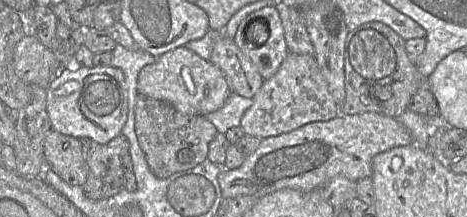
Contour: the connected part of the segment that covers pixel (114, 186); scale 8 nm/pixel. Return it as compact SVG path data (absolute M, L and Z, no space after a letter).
M120 134L106 144L79 138L85 149L87 180L82 186L91 200L104 200L125 189L122 158L129 153L128 139Z

